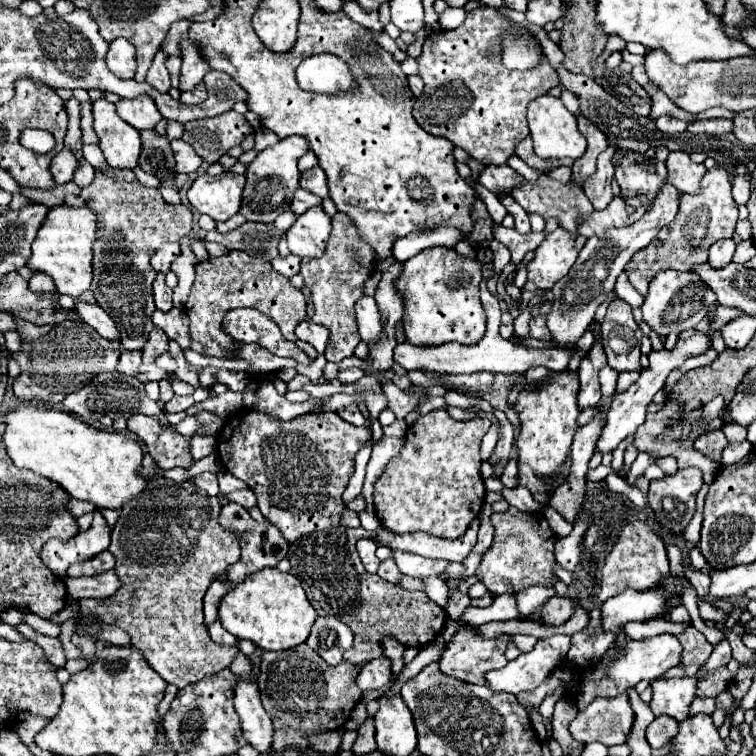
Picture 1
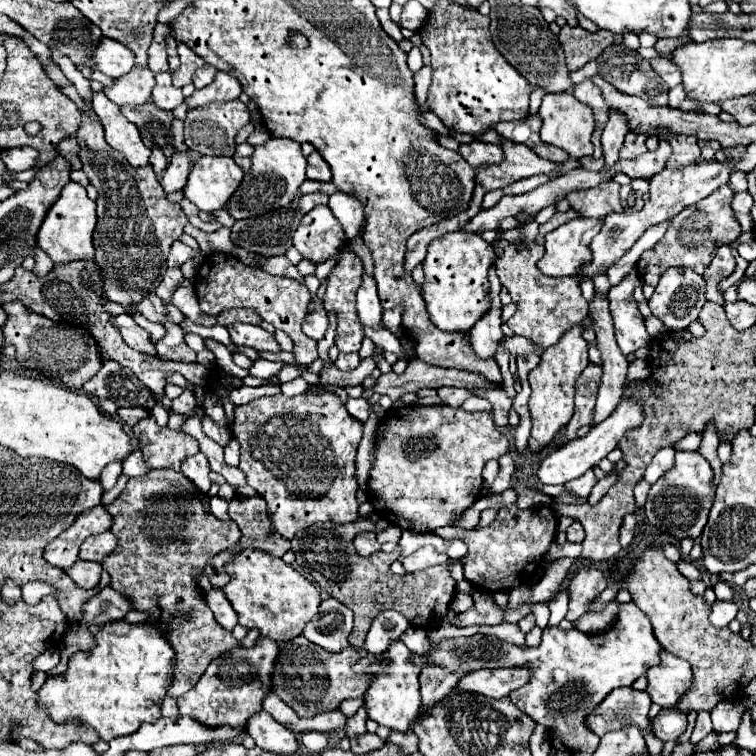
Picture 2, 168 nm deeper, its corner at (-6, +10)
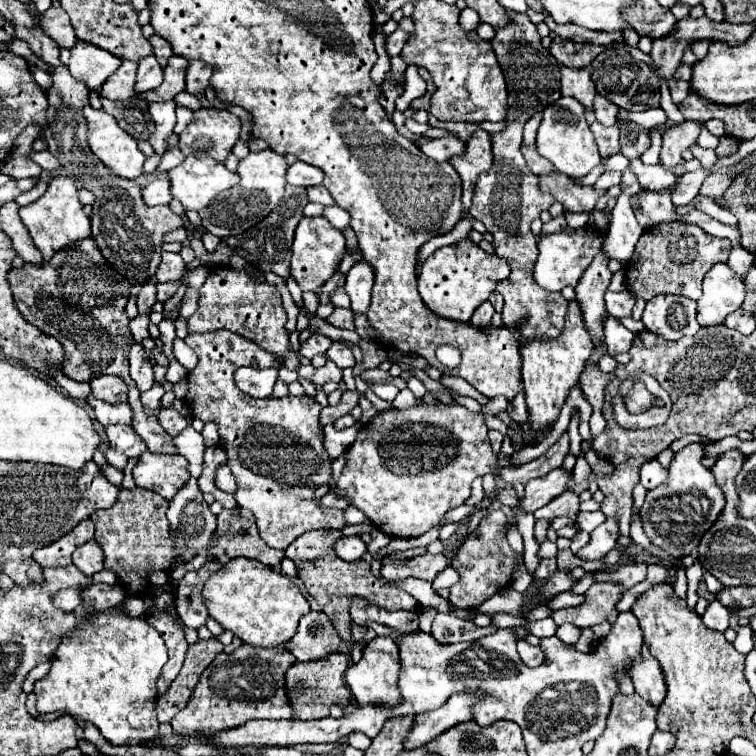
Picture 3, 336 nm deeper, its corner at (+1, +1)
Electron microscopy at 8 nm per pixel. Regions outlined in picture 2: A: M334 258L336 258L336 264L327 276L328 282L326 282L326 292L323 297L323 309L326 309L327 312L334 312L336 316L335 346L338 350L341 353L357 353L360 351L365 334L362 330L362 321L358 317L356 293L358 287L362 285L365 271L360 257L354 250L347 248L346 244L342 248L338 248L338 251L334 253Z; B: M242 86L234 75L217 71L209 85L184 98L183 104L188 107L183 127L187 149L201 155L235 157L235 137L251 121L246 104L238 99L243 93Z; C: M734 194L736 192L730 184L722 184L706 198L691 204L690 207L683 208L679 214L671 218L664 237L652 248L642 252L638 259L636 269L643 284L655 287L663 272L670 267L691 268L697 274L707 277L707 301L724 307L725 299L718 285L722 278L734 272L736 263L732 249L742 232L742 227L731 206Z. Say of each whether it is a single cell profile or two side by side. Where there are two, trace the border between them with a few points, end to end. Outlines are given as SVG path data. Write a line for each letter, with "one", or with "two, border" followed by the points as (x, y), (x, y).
A: one
B: two, border (237, 99), (211, 102), (188, 109)
C: two, border (733, 245), (722, 244), (716, 249), (704, 272), (705, 274)

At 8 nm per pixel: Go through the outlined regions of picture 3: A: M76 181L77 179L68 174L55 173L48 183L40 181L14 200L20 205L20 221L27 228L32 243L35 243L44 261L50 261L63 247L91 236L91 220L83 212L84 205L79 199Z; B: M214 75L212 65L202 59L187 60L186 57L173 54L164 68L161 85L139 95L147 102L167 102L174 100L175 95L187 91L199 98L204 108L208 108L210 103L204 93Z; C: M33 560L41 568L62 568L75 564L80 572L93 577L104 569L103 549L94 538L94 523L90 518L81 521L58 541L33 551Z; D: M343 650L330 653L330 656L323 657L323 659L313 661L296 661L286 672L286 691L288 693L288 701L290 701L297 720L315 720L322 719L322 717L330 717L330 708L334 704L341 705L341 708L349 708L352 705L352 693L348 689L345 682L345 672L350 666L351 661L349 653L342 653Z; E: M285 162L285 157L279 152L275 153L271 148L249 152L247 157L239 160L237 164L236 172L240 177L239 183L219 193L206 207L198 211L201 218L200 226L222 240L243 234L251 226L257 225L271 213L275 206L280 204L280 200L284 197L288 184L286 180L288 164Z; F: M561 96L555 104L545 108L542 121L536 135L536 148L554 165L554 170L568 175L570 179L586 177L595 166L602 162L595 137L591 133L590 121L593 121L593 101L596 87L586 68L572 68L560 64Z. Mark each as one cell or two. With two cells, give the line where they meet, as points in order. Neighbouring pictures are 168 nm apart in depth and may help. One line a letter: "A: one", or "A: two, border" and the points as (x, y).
A: two, border (48, 183), (40, 196), (20, 207)
B: two, border (188, 60), (185, 67), (186, 90)
C: two, border (93, 538), (84, 542), (72, 554), (72, 563)
D: one
E: one
F: two, border (562, 96), (570, 96), (581, 103), (585, 110), (586, 118), (589, 121)

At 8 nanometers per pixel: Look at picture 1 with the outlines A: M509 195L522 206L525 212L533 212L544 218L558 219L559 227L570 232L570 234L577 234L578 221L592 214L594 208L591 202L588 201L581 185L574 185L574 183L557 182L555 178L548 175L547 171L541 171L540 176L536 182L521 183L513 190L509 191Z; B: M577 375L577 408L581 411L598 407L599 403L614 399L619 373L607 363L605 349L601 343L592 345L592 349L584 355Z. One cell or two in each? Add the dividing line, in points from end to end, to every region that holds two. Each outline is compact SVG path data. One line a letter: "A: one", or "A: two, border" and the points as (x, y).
A: one
B: two, border (606, 363), (598, 371), (602, 401)

